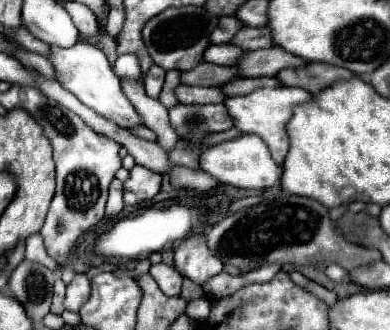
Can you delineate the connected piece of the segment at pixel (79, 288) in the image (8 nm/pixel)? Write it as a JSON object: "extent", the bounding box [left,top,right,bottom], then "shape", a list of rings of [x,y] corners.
{"extent":[64,273,90,311],"shape":[[[78,273],[66,289],[64,307],[70,311],[78,311],[88,297],[90,297],[90,279],[84,273]]]}

